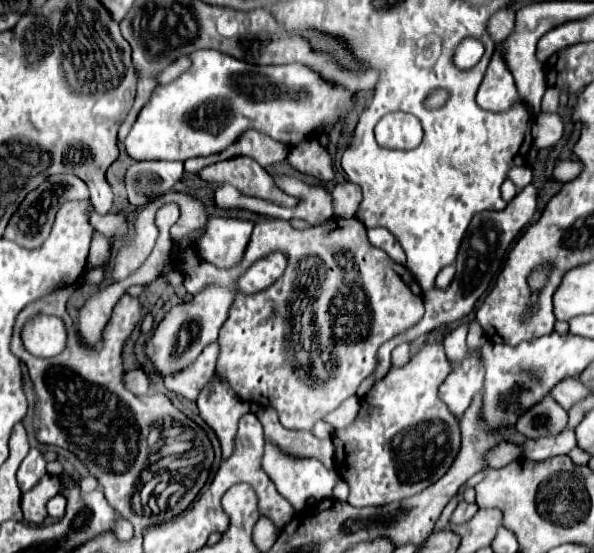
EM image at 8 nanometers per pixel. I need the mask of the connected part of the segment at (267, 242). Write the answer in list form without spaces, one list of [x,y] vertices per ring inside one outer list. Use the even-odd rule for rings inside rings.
[[[169,191],[161,197],[155,197],[151,203],[147,203],[143,209],[137,211],[135,223],[129,231],[129,235],[123,239],[123,245],[119,247],[113,265],[111,265],[111,279],[121,281],[127,279],[131,273],[135,273],[145,259],[151,255],[159,231],[155,227],[155,211],[175,201],[181,209],[179,221],[171,227],[171,239],[177,245],[177,251],[181,255],[183,263],[177,263],[179,271],[185,277],[185,289],[187,293],[195,295],[205,285],[231,285],[239,275],[243,275],[257,259],[281,251],[287,257],[287,269],[283,277],[279,277],[277,283],[273,283],[269,289],[253,293],[253,295],[239,295],[233,301],[233,307],[229,309],[229,317],[223,323],[219,331],[219,345],[221,353],[217,359],[217,371],[227,377],[231,389],[237,393],[239,399],[247,403],[257,403],[263,407],[275,407],[279,413],[281,425],[287,429],[299,429],[309,431],[313,423],[319,417],[325,417],[329,411],[337,409],[345,399],[353,397],[357,393],[357,387],[365,377],[373,373],[377,367],[377,349],[417,325],[423,317],[423,291],[419,291],[417,281],[411,277],[411,273],[397,265],[389,255],[377,247],[373,247],[367,241],[365,225],[357,219],[331,219],[323,225],[315,225],[309,229],[295,229],[285,219],[265,219],[259,221],[253,229],[253,235],[249,239],[249,245],[243,253],[243,259],[229,269],[221,269],[213,263],[207,263],[197,253],[197,247],[193,243],[195,231],[205,227],[207,221],[207,209],[205,203],[199,197],[191,197],[187,193]],[[333,313],[339,313],[339,323],[333,325]]]

